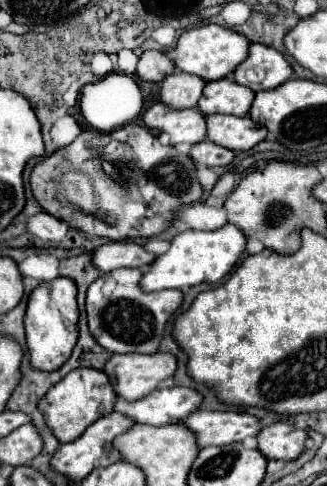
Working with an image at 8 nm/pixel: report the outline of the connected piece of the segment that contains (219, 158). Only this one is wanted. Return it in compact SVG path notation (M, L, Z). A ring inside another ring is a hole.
M203 140L199 144L195 144L189 152L189 156L193 156L193 160L197 164L203 164L203 166L227 166L231 164L231 160L235 158L235 152L233 150L227 150L211 140Z

